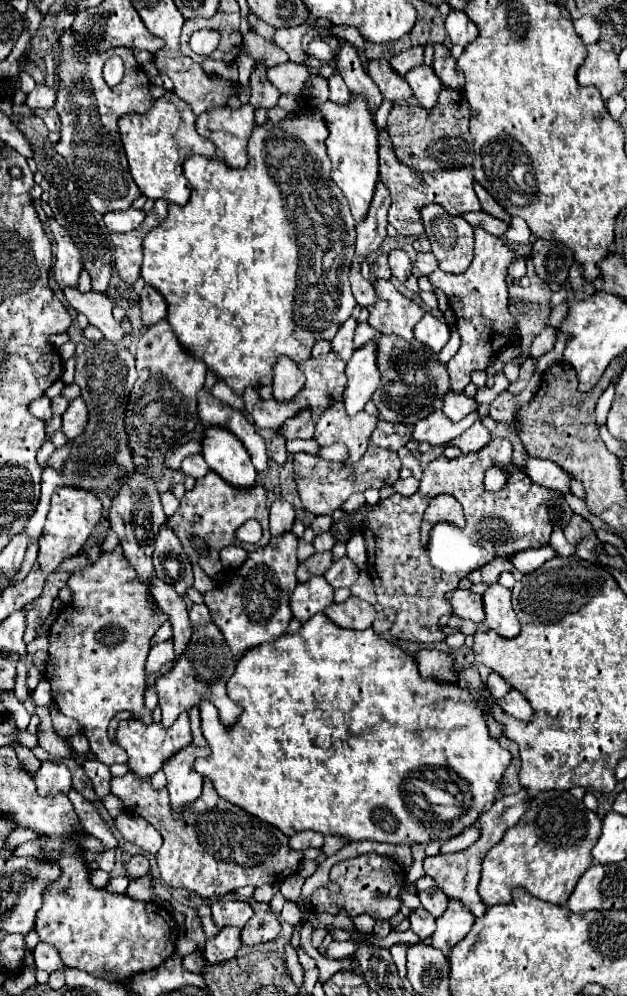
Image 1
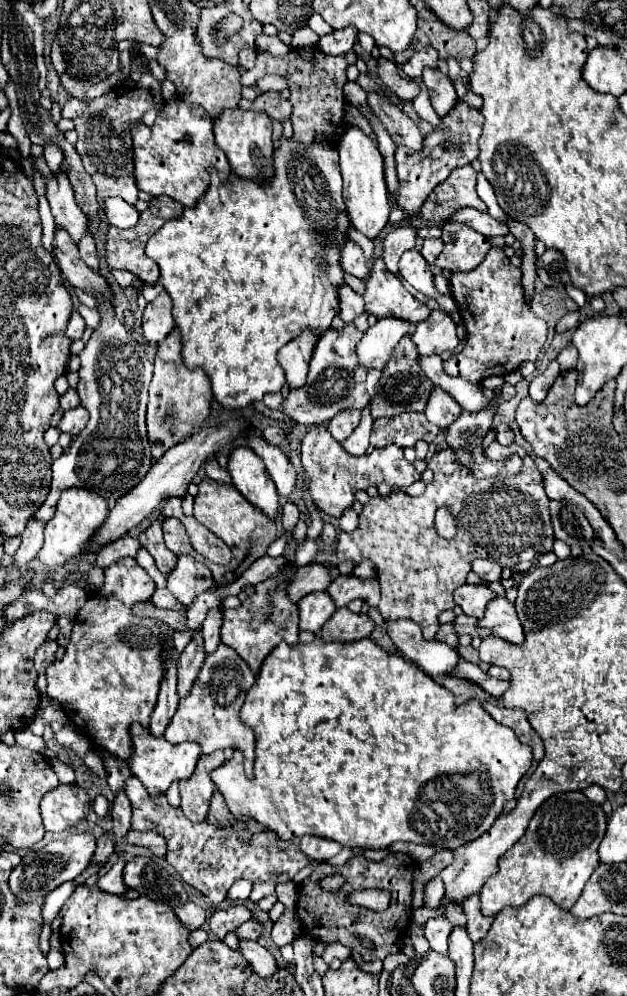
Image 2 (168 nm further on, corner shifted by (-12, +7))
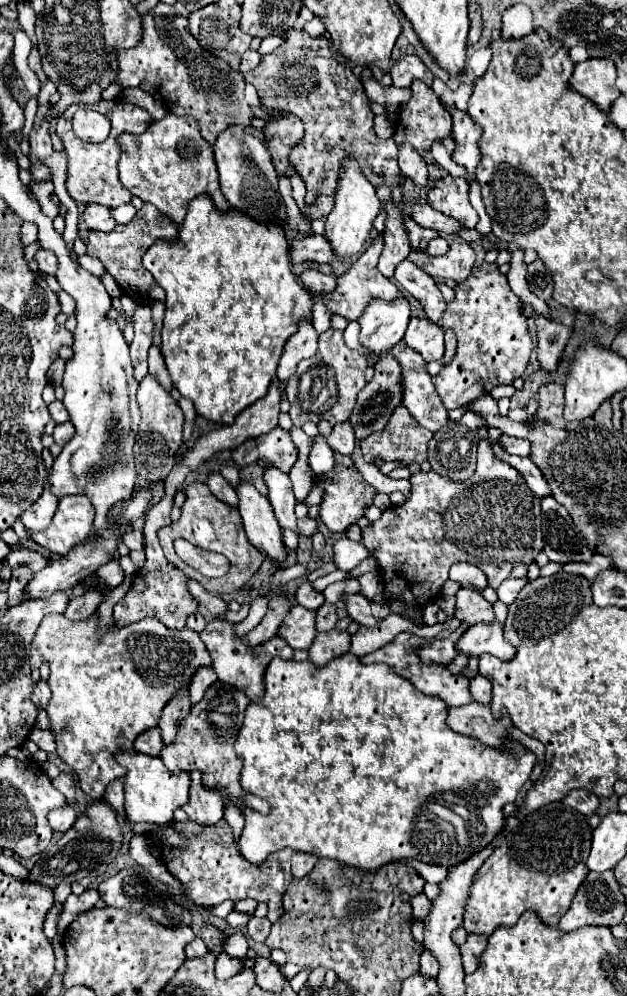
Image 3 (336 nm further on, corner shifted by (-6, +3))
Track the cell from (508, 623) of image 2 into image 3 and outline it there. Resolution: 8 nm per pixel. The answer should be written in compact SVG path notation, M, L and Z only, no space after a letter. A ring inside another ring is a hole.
M496 621L492 625L474 625L470 627L456 643L456 651L468 657L480 657L482 653L494 655L502 661L510 661L516 655L516 649L504 639L502 625Z

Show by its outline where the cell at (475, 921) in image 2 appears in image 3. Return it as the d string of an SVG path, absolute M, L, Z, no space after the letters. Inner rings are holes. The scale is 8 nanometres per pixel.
M468 935L468 941L460 947L462 953L462 961L464 961L464 971L470 975L478 969L480 963L480 955L484 953L488 943L486 935Z

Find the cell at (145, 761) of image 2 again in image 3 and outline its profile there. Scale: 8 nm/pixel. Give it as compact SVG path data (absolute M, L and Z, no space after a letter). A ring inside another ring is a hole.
M134 749L120 751L116 755L116 761L128 771L126 783L124 783L124 793L126 793L126 815L132 823L146 821L146 823L166 825L174 819L174 811L178 807L186 805L188 787L190 787L188 773L174 775L174 773L168 771L168 767L162 763L160 757L142 755Z

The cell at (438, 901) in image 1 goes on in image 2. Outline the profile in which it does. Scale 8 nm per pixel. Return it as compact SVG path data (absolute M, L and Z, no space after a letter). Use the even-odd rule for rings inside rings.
M442 897L442 901L440 901L440 905L444 907L444 917L452 923L452 925L464 925L466 923L466 915L464 915L464 911L462 911L462 907L456 907L456 903L448 903L448 899L444 899Z

